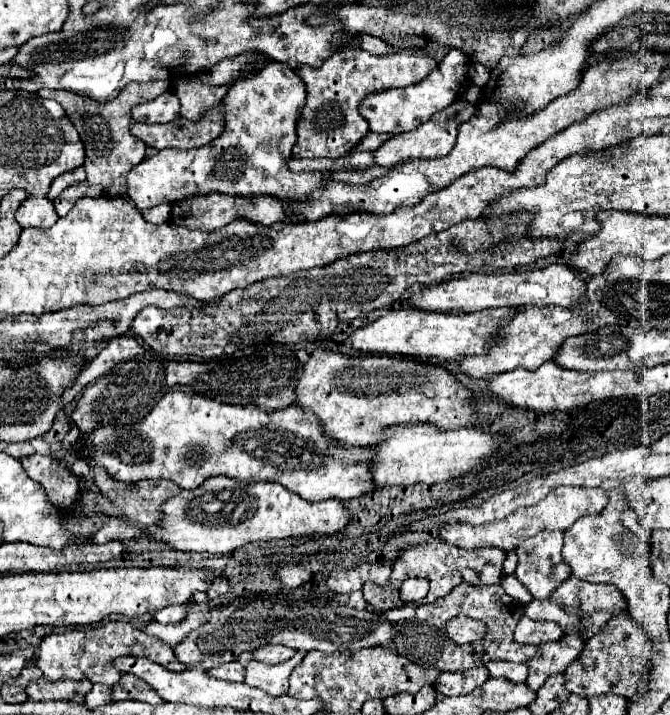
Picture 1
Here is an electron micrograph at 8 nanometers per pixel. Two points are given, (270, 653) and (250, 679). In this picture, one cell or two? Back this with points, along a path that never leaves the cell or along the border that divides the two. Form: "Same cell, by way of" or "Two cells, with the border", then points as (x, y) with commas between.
Two cells, with the border (254, 658), (270, 664), (282, 663), (283, 661), (288, 661), (289, 659), (291, 659), (291, 657), (294, 657), (297, 651)

